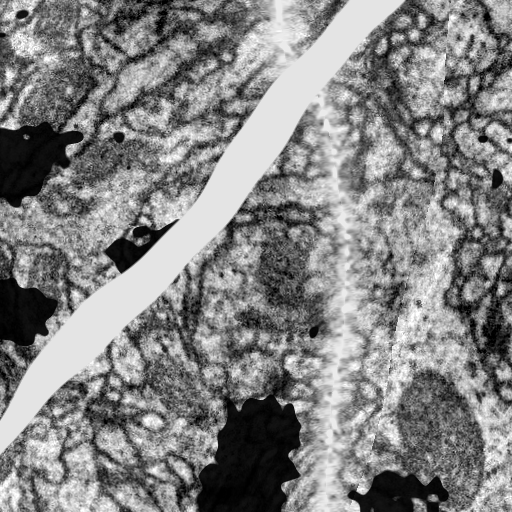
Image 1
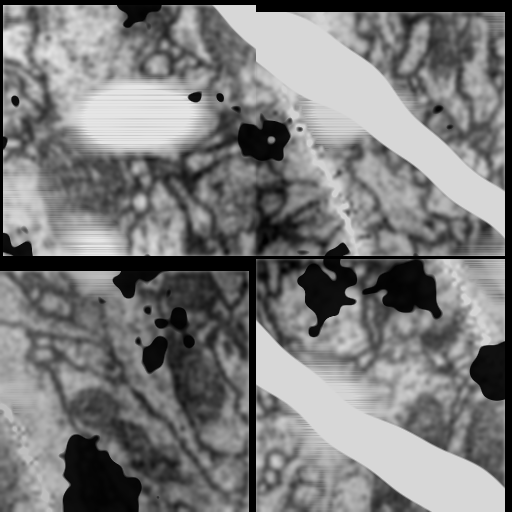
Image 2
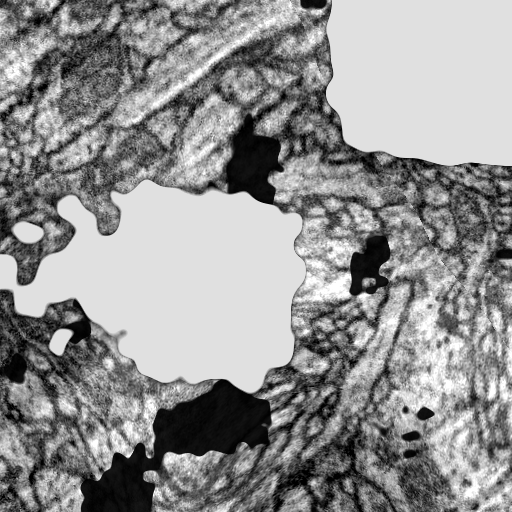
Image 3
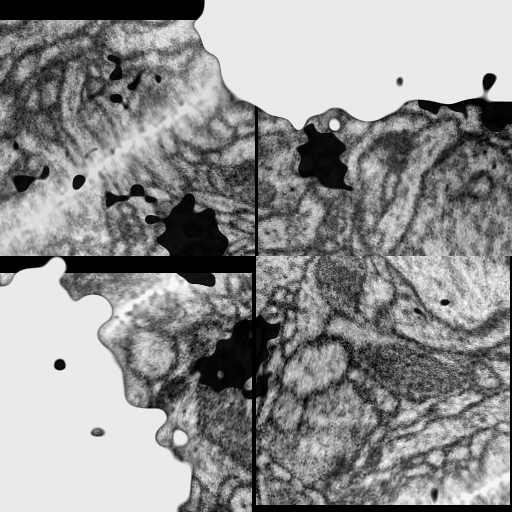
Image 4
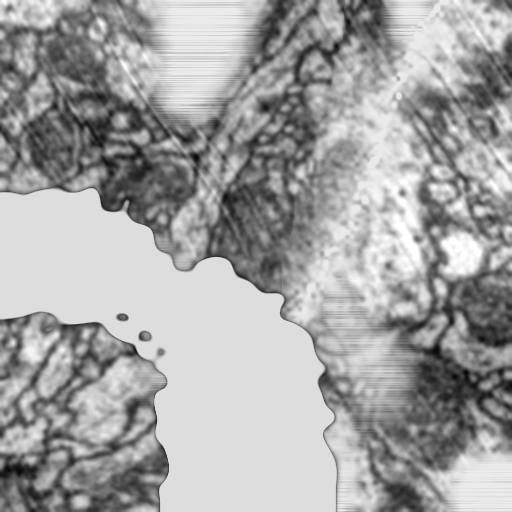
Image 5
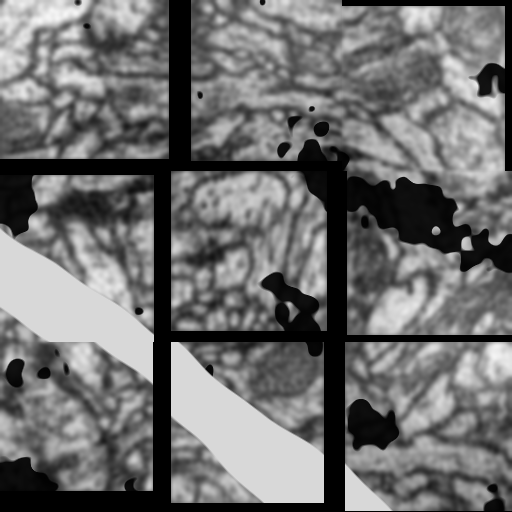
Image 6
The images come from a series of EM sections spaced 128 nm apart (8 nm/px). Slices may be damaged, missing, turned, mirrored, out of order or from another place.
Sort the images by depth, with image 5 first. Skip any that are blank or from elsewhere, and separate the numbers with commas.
5, 2, 1, 3, 6, 4

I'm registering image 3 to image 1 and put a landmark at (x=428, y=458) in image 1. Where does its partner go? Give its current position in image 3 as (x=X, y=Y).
(x=413, y=504)

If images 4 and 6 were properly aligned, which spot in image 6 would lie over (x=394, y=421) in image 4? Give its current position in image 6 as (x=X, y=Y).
(x=423, y=145)

